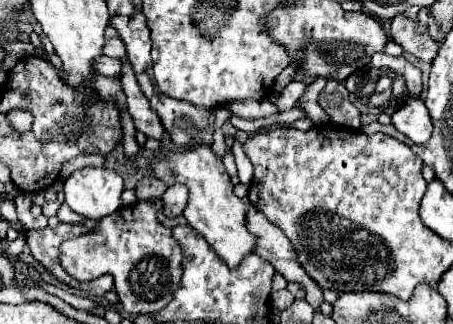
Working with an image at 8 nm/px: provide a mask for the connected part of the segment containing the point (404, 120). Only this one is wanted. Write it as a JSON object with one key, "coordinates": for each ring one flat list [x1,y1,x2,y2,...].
{"coordinates":[[409,97,405,101,405,105,393,113,391,121,397,127,397,131,401,131,413,143,419,143,419,145,425,143,433,131,429,111,427,111,425,103,421,101,421,97]]}

